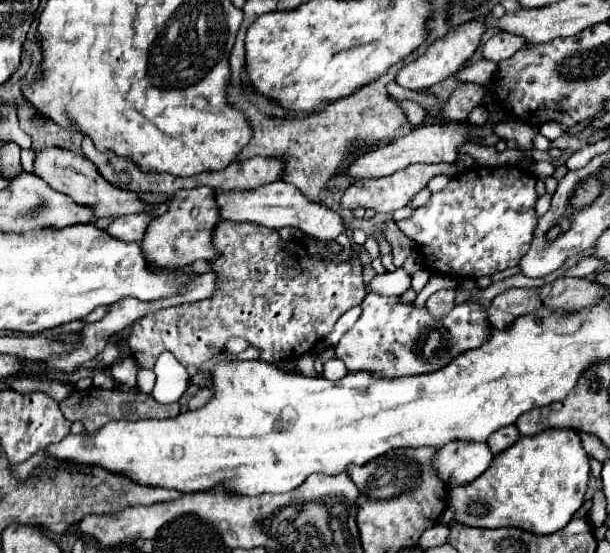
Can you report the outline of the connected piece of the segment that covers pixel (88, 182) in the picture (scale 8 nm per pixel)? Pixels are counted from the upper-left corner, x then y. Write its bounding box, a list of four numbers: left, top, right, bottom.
[34,146,144,218]

